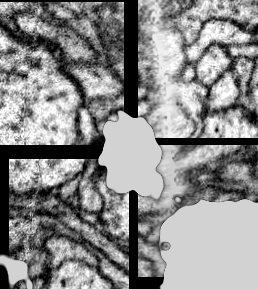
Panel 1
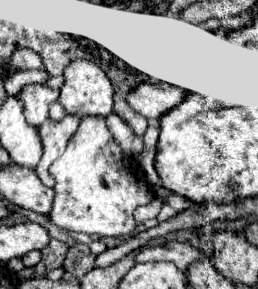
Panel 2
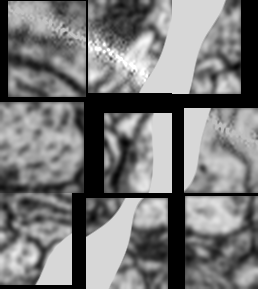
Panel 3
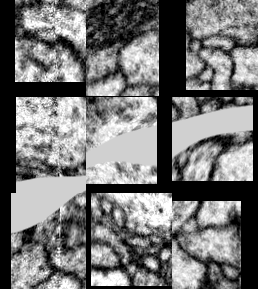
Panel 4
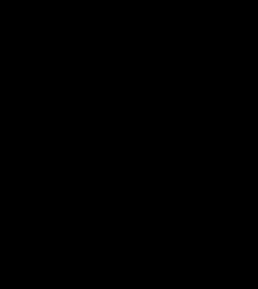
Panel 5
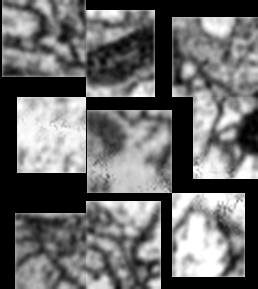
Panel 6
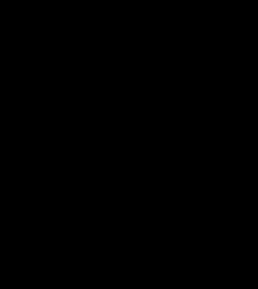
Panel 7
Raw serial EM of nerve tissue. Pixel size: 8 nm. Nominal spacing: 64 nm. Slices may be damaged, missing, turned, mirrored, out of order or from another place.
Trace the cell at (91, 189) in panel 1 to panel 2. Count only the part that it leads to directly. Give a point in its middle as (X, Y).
(143, 213)

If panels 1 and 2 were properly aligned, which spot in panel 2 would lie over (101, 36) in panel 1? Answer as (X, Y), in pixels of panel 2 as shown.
(160, 1)

